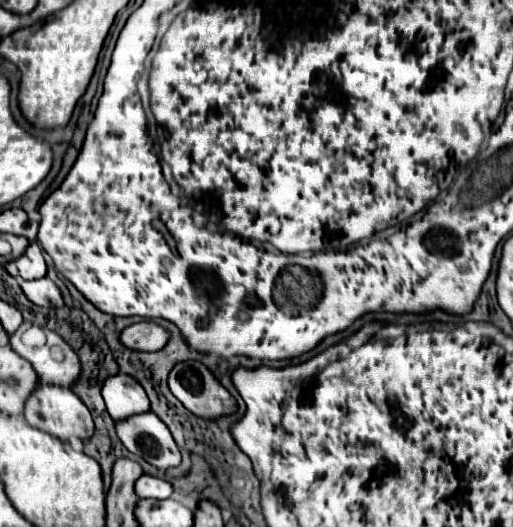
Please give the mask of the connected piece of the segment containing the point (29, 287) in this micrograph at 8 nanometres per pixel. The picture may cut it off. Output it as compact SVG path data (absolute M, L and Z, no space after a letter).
M48 277L36 279L36 281L18 279L18 283L20 283L24 295L38 307L62 307L64 305L58 287Z

